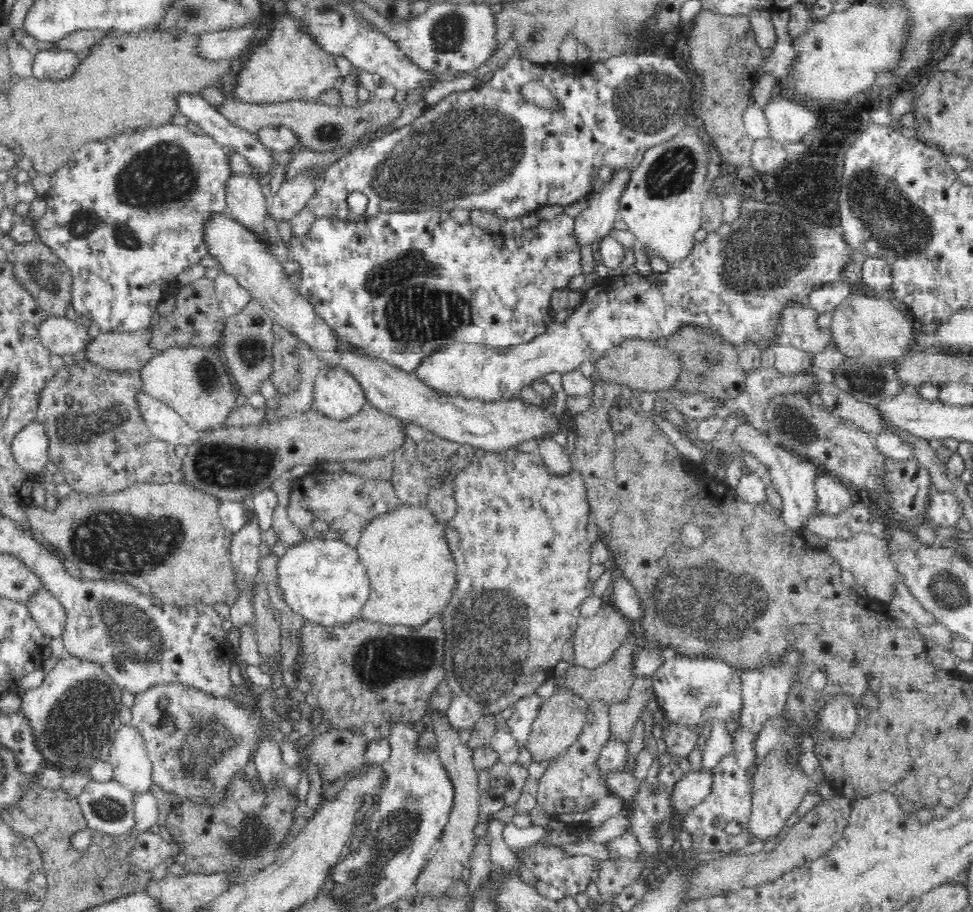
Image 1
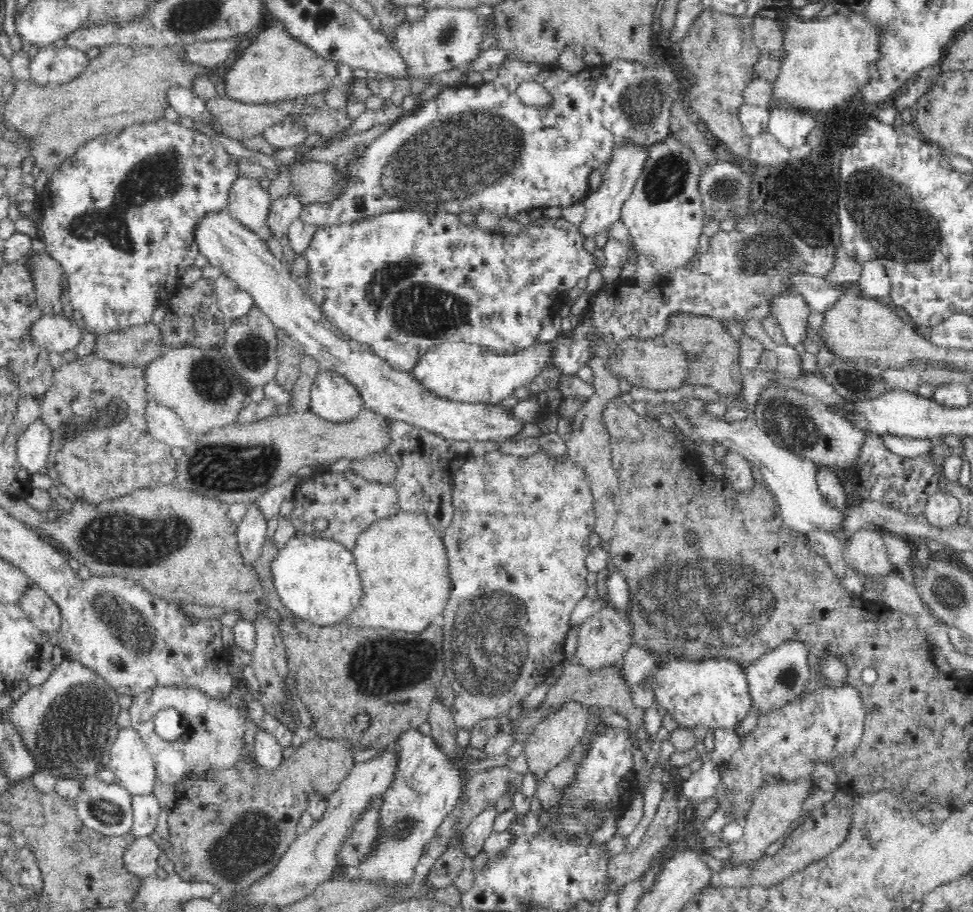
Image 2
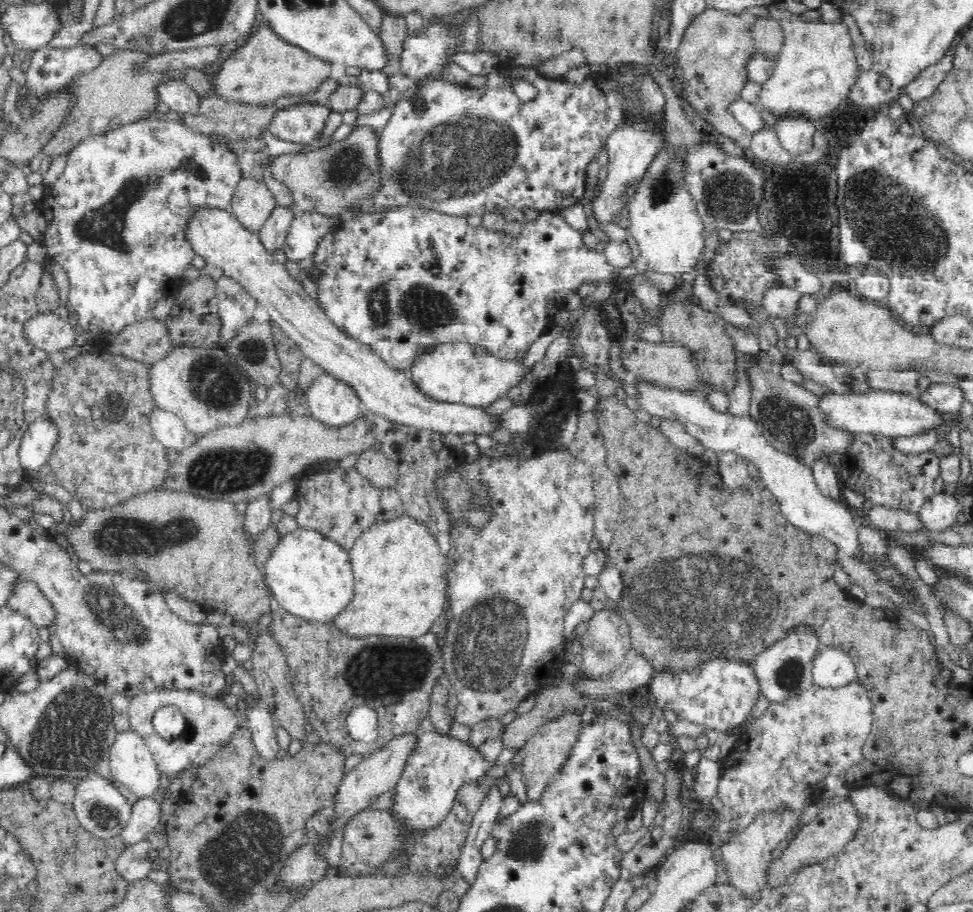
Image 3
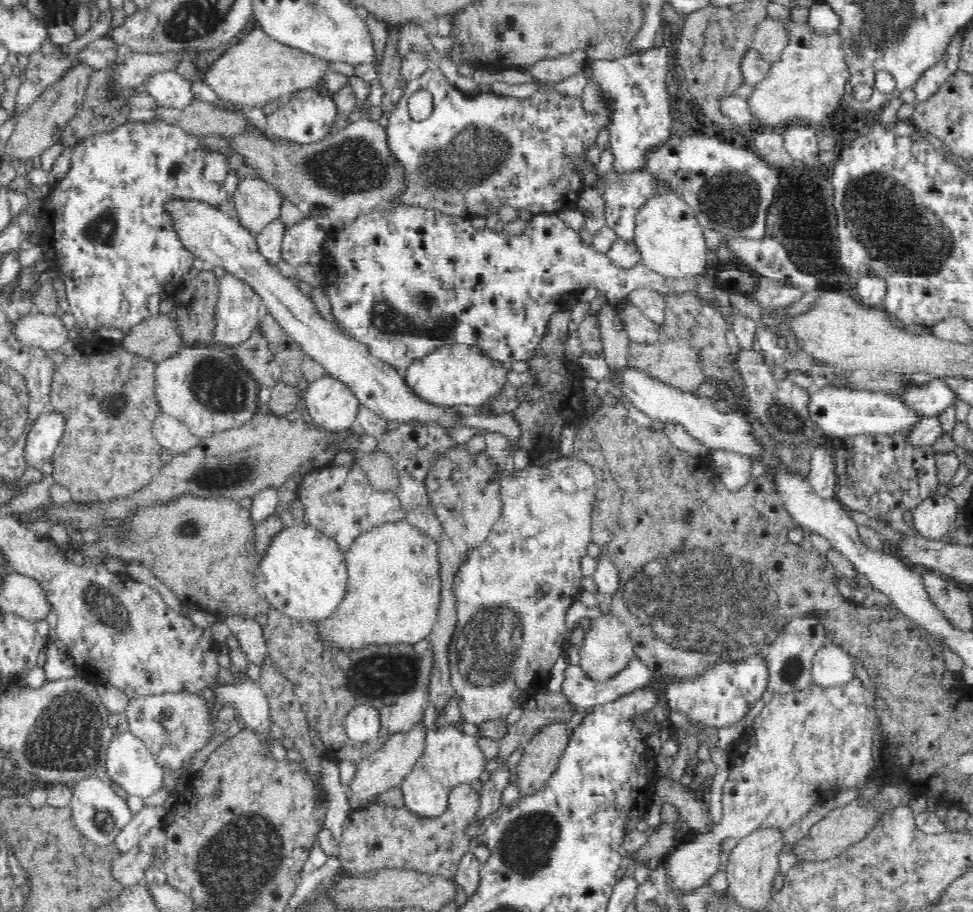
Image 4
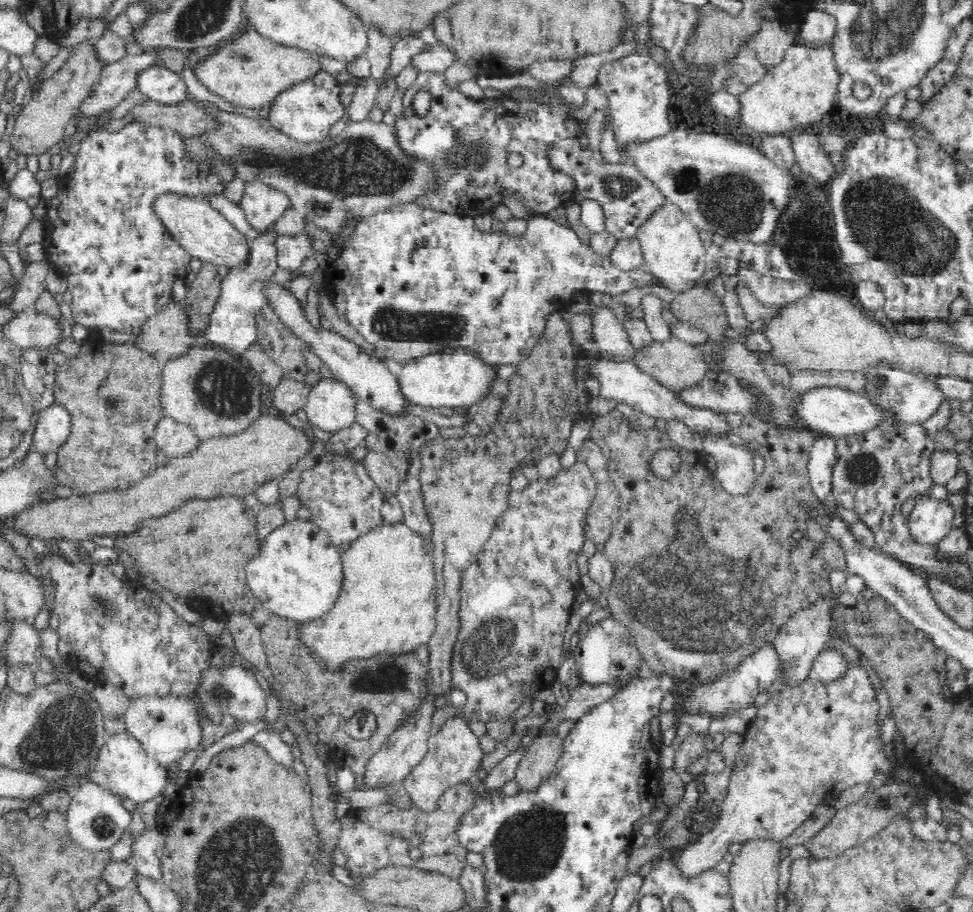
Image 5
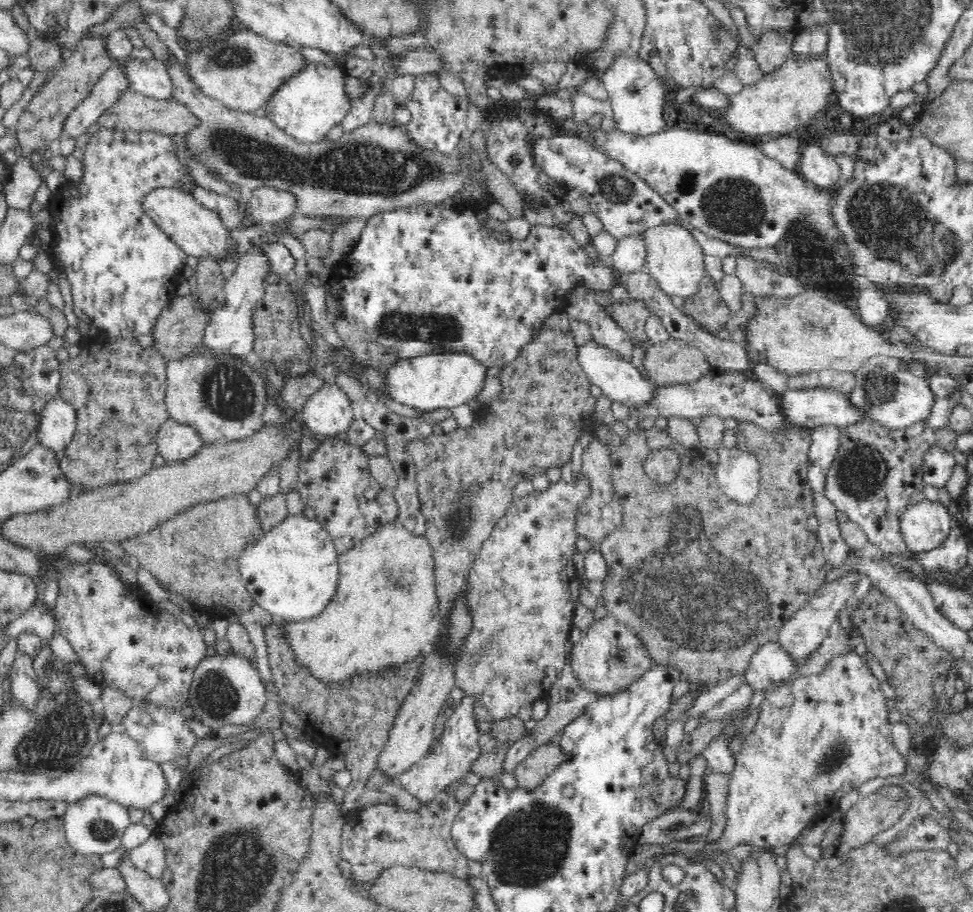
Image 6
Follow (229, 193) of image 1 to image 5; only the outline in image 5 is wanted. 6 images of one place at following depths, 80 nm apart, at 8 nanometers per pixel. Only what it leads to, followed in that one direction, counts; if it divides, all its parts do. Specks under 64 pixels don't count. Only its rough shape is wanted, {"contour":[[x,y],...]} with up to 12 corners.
{"contour":[[244,182],[239,205],[257,234],[290,208],[284,193]]}

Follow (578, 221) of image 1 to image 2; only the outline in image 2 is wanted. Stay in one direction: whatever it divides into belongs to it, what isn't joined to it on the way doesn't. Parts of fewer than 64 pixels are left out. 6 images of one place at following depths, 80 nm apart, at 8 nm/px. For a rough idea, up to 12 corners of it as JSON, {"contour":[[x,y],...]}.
{"contour":[[620,144],[584,200],[583,238],[608,232],[648,148]]}

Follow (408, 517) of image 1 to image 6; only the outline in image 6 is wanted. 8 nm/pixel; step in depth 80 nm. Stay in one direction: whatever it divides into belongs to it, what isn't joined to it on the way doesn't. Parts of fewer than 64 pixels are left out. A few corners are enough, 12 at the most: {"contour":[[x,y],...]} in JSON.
{"contour":[[398,522],[339,555],[286,637],[318,679],[379,671],[441,630],[431,546]]}

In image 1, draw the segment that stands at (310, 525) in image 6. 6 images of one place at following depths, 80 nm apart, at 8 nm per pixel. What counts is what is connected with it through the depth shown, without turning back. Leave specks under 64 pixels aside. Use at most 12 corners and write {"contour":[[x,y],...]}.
{"contour":[[308,539],[279,558],[306,621],[360,620],[370,577],[357,547]]}

